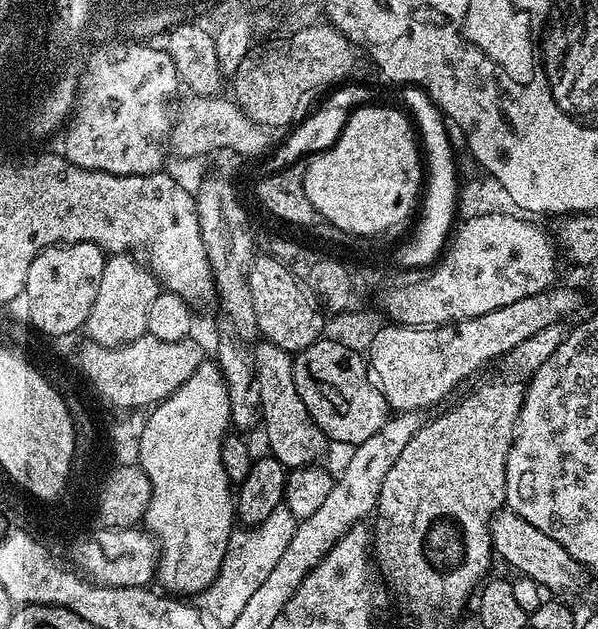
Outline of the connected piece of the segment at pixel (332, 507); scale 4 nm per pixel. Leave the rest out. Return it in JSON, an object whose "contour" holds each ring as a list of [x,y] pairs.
{"contour":[[[396,412],[388,416],[387,421],[377,432],[365,443],[354,446],[351,458],[347,461],[347,466],[343,469],[343,474],[337,477],[332,484],[329,495],[325,495],[325,503],[313,511],[313,515],[302,518],[296,524],[292,541],[281,555],[279,565],[283,568],[283,574],[291,573],[297,578],[304,578],[310,573],[312,567],[316,565],[323,556],[339,542],[347,530],[360,524],[364,520],[363,516],[367,512],[370,514],[376,508],[379,500],[379,488],[393,463],[405,451],[405,445],[409,439],[413,439],[415,432],[425,424],[425,417],[422,412],[413,413]]]}

